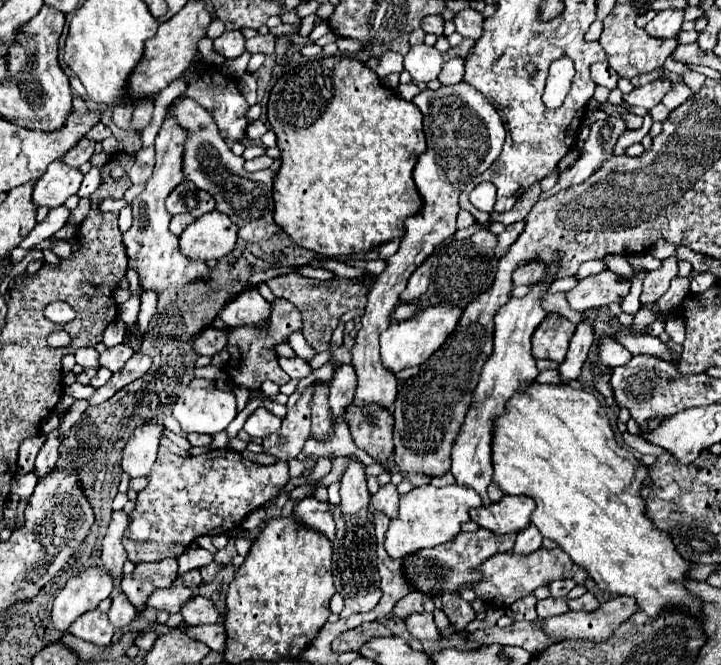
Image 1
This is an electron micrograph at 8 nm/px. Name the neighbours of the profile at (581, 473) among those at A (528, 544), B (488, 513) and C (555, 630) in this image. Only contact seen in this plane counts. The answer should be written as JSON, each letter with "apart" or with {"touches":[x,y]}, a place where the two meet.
{"A":{"touches":[537,529]},"B":{"touches":[530,498]},"C":{"touches":[628,596]}}

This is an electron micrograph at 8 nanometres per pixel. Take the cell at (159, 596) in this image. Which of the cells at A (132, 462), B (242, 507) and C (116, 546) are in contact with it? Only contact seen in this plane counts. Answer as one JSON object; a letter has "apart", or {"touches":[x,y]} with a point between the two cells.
{"A":"apart","B":"apart","C":"apart"}

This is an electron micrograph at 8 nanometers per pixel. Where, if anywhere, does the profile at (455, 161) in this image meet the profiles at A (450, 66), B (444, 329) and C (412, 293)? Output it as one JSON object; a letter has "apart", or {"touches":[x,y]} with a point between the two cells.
{"A":{"touches":[452,84]},"B":{"touches":[380,353]},"C":{"touches":[409,278]}}

